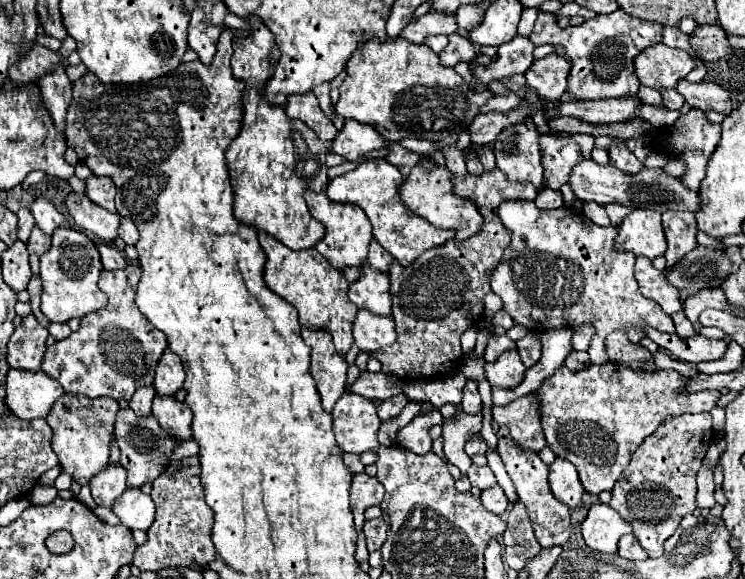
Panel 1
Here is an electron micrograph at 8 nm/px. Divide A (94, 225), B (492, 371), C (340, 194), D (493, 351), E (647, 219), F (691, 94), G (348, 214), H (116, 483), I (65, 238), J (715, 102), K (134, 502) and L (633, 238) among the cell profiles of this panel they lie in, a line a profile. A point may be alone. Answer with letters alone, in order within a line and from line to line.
A
B
C
D
E L
F J
G
H
I
K

